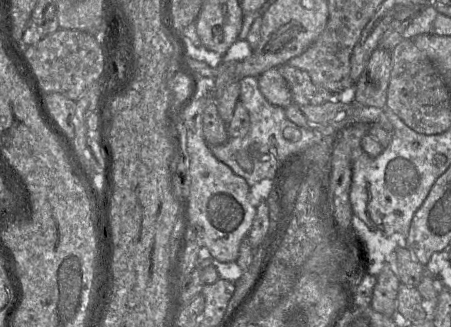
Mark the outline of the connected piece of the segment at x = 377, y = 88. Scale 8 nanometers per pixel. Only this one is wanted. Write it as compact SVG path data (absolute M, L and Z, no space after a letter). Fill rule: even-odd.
M376 48L354 84L355 101L364 106L383 108L392 69L391 52Z

